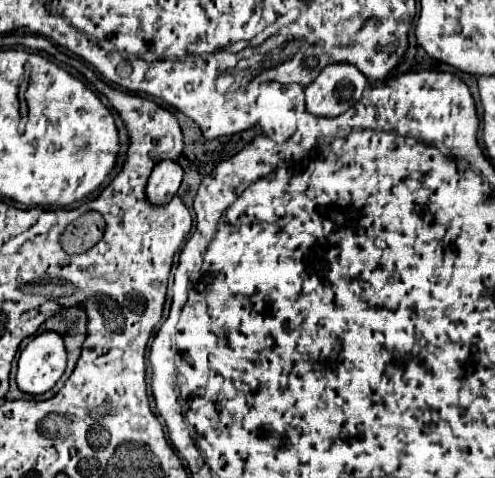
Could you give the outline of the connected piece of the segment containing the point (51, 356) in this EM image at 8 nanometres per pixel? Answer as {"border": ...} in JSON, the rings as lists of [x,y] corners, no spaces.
{"border":[[[38,333],[20,353],[16,383],[24,393],[40,395],[56,385],[66,367],[66,345],[60,333]]]}

